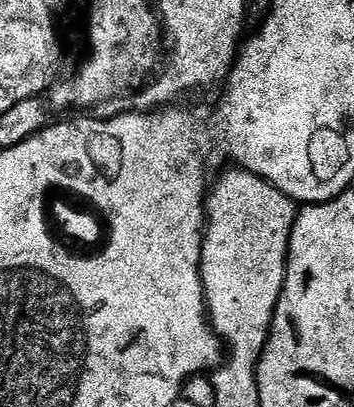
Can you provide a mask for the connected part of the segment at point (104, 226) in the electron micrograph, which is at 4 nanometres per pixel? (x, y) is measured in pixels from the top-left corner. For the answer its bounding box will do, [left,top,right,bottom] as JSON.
[43,184,115,260]

